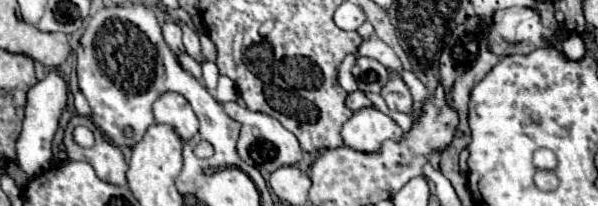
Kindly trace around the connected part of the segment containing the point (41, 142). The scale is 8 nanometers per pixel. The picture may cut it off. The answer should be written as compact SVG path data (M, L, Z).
M50 71L50 75L44 81L38 81L28 91L26 117L24 117L20 137L16 141L16 161L28 177L34 177L46 171L52 161L52 139L58 131L58 119L66 107L66 99L68 99L68 87L66 87L66 81L58 75L58 71Z

